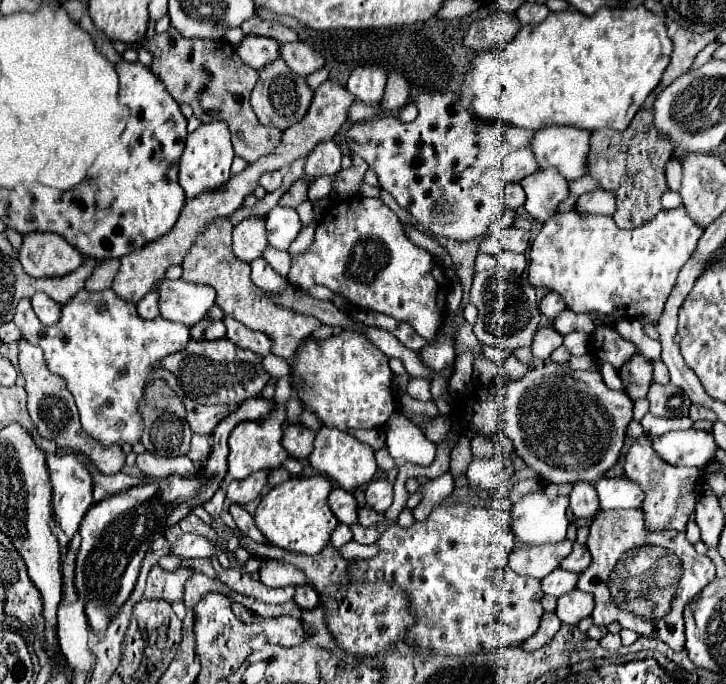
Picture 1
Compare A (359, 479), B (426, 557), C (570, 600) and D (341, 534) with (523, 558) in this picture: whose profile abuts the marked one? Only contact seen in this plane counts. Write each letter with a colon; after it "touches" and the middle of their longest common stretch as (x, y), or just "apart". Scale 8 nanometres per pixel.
A: apart
B: touches (517, 572)
C: apart
D: apart

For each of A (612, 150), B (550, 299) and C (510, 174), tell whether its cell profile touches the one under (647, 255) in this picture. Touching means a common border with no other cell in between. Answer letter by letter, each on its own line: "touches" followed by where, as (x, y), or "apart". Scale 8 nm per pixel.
A: touches (637, 226)
B: touches (560, 296)
C: apart

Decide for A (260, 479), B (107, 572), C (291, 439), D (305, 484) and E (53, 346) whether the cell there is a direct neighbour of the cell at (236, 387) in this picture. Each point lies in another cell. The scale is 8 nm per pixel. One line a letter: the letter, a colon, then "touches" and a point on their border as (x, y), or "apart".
A: apart
B: touches (248, 399)
C: apart
D: apart
E: touches (178, 351)

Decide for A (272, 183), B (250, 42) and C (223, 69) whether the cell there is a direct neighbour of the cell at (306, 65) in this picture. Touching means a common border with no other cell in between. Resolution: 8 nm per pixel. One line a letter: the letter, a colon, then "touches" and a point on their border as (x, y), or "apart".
A: apart
B: touches (277, 49)
C: apart

